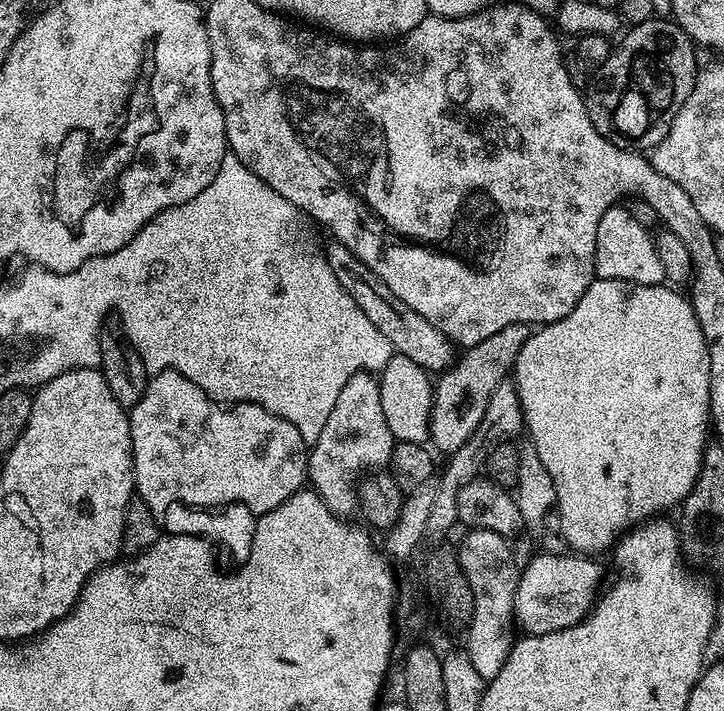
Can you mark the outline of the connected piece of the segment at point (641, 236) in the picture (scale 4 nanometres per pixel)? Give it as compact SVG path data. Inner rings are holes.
M624 206L602 214L602 222L598 222L598 238L594 242L594 266L601 280L621 280L631 284L664 284L666 280L653 233L642 227Z

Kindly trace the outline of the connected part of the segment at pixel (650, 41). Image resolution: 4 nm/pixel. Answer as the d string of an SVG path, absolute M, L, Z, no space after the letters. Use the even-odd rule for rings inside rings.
M651 18L640 24L631 25L627 29L629 32L625 31L615 41L610 58L606 58L606 62L595 73L596 81L593 82L592 89L586 92L588 113L590 122L594 122L594 130L611 134L640 150L651 150L662 142L662 138L666 138L674 122L674 114L678 114L682 102L690 98L690 90L696 81L697 49L692 39L680 29L680 25L671 19L668 20Z

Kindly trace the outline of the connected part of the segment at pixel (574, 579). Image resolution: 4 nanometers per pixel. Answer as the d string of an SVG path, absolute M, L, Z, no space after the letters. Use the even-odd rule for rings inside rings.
M544 552L519 569L514 620L528 631L525 633L529 637L561 632L582 622L598 599L605 583L604 568L596 561L599 559L588 554L567 555L555 556L552 552Z

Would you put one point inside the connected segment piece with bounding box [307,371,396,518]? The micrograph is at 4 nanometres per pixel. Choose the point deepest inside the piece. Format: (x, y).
(355, 438)

